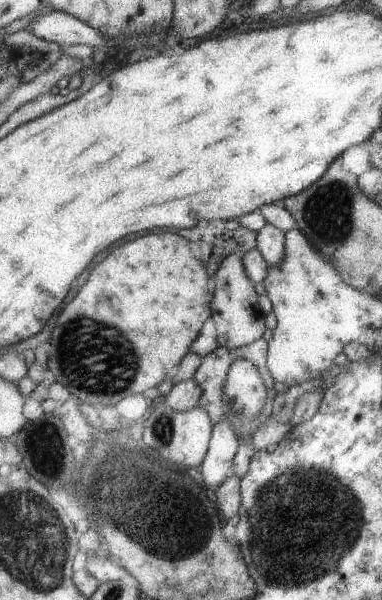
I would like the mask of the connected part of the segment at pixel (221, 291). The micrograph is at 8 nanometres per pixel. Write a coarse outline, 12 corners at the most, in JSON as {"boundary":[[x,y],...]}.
{"boundary":[[236,251],[216,273],[217,343],[243,347],[264,335],[266,313]]}

